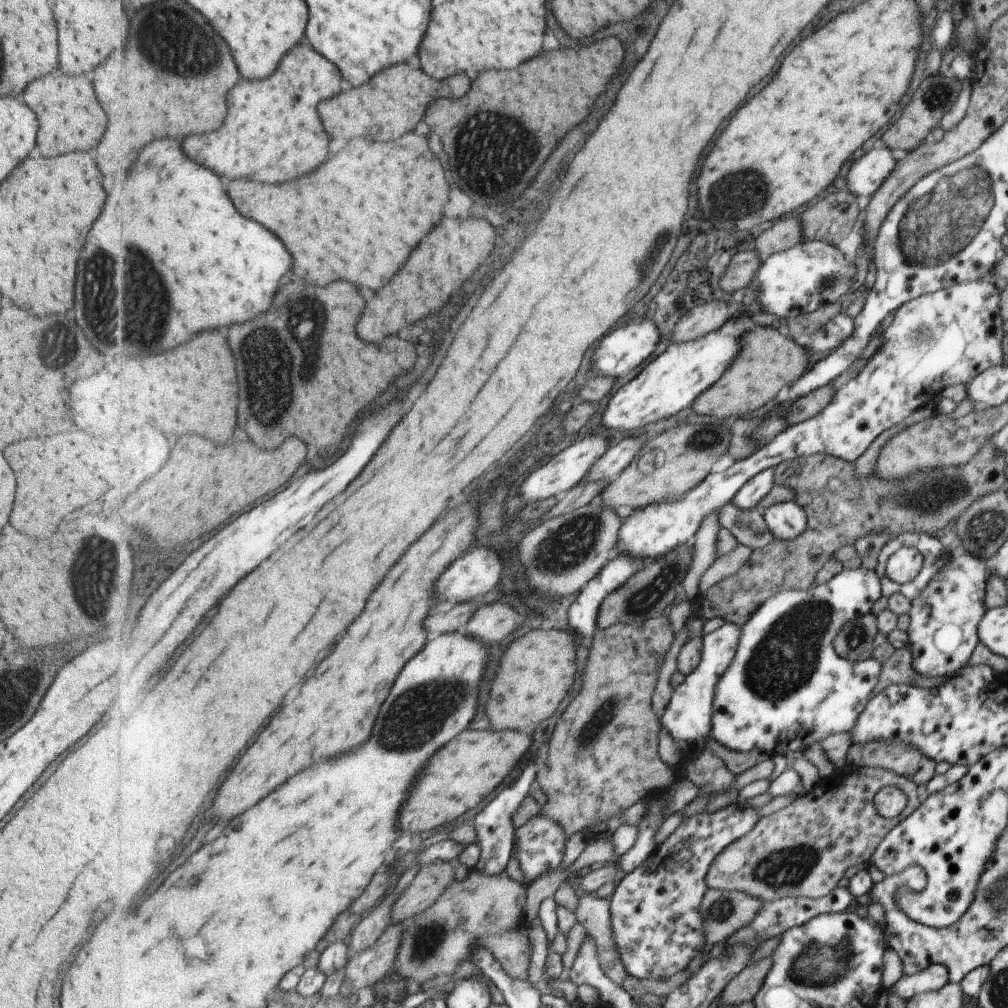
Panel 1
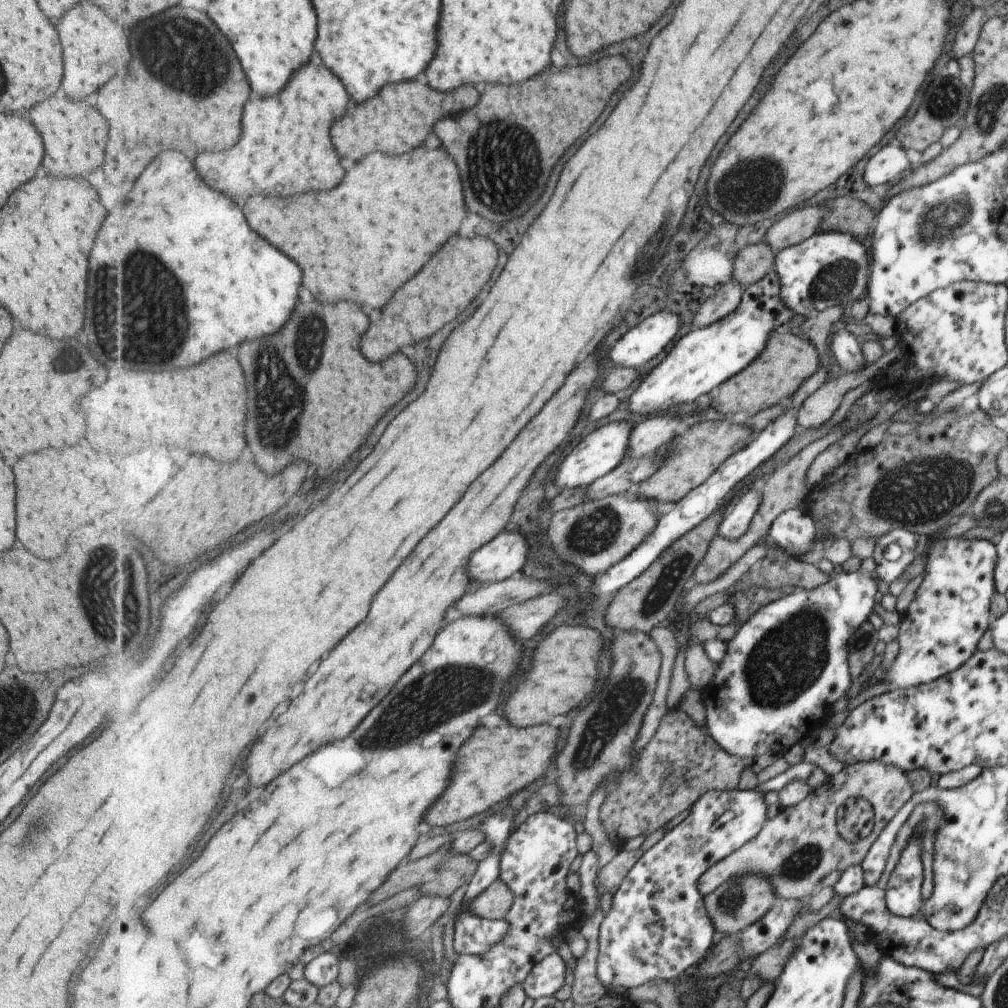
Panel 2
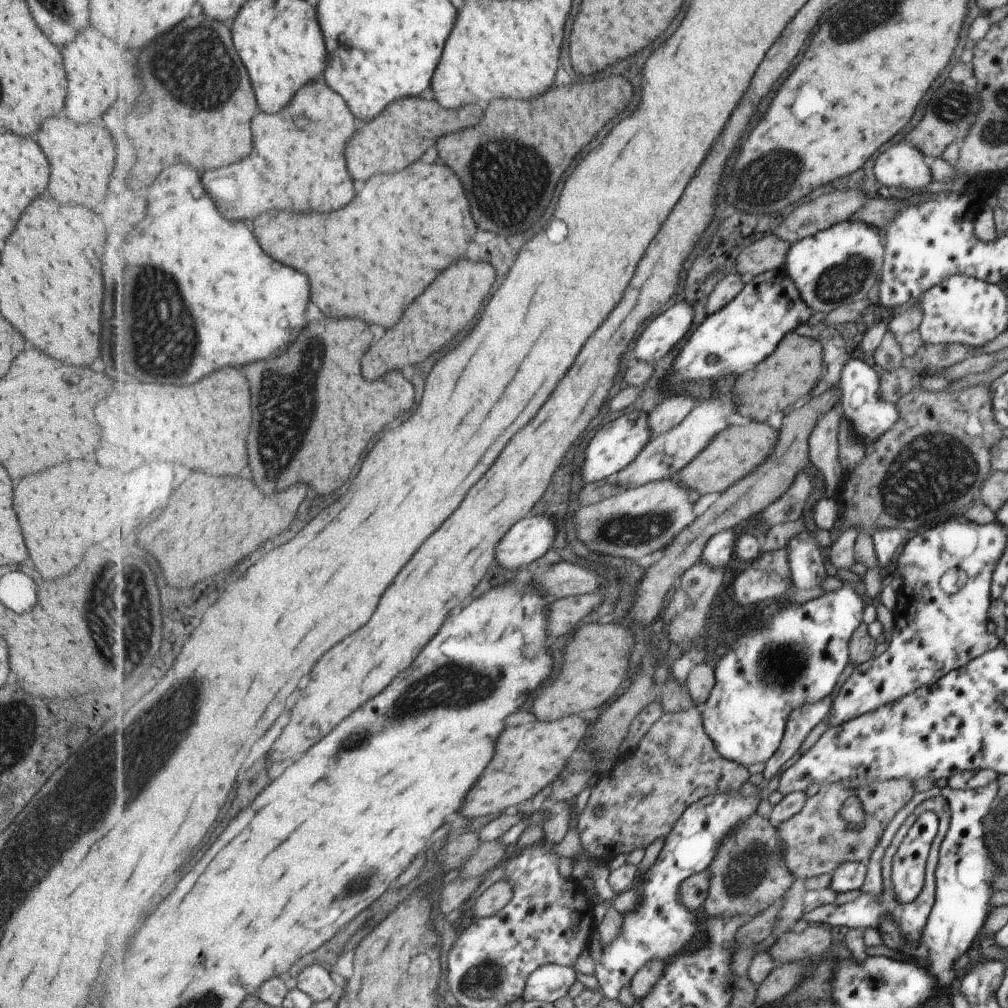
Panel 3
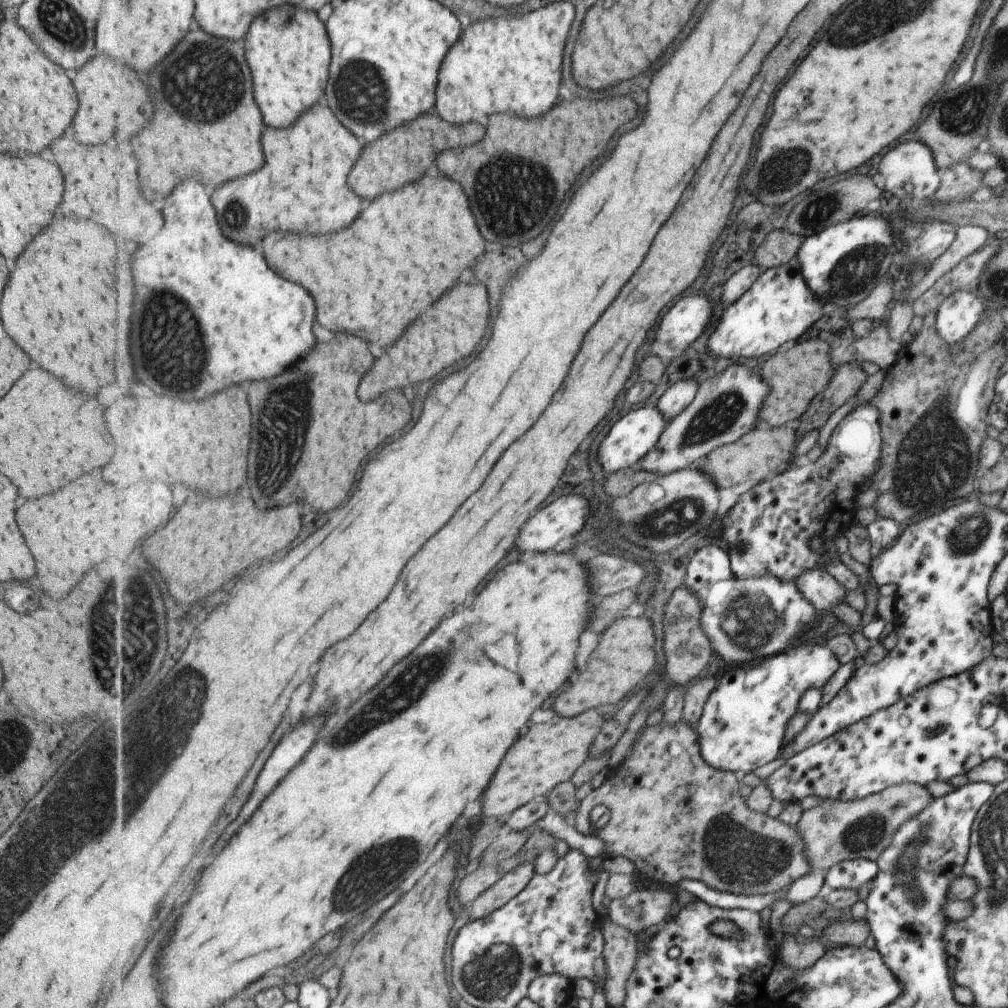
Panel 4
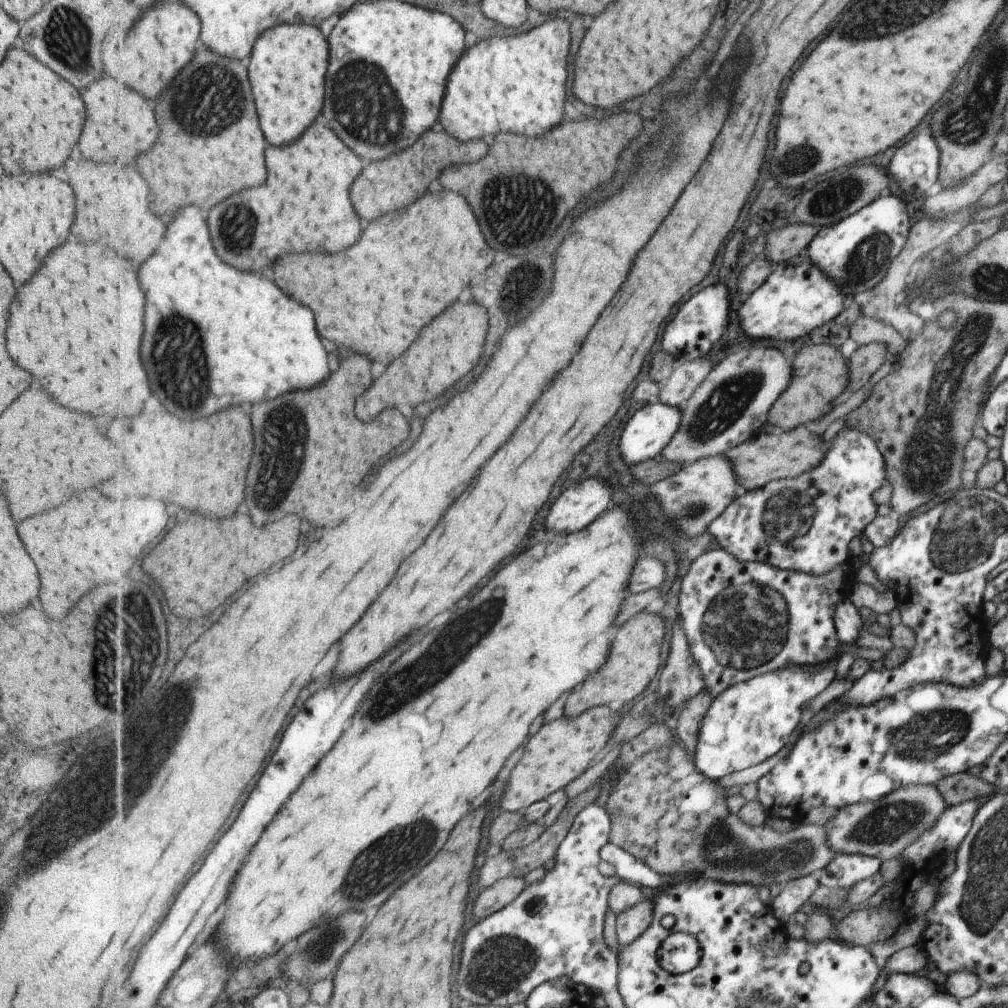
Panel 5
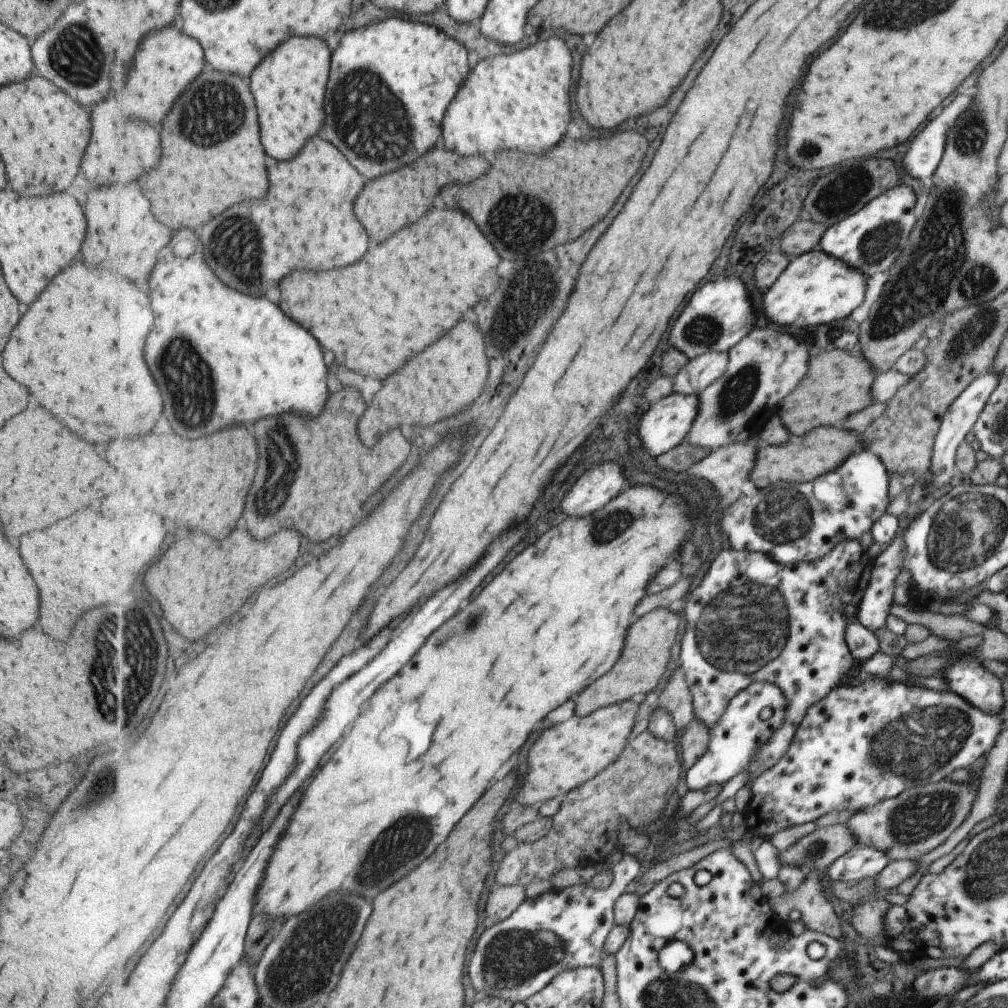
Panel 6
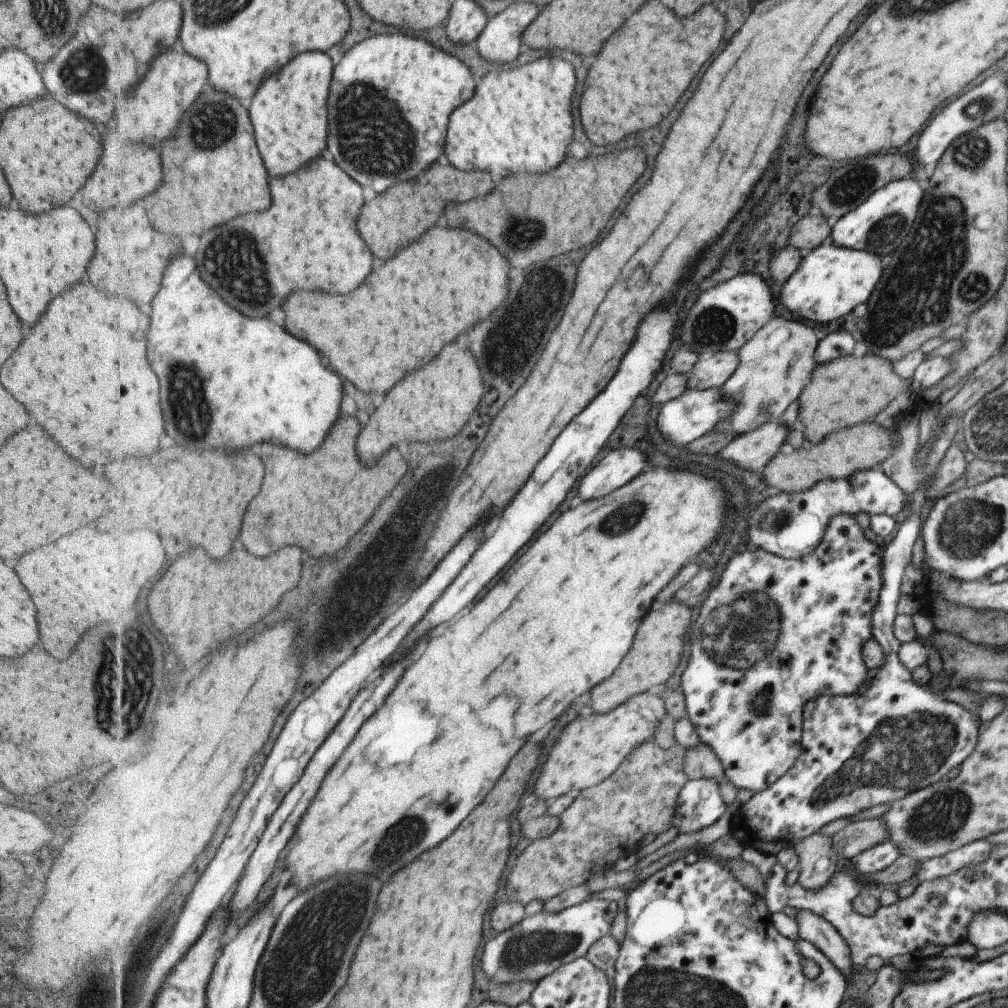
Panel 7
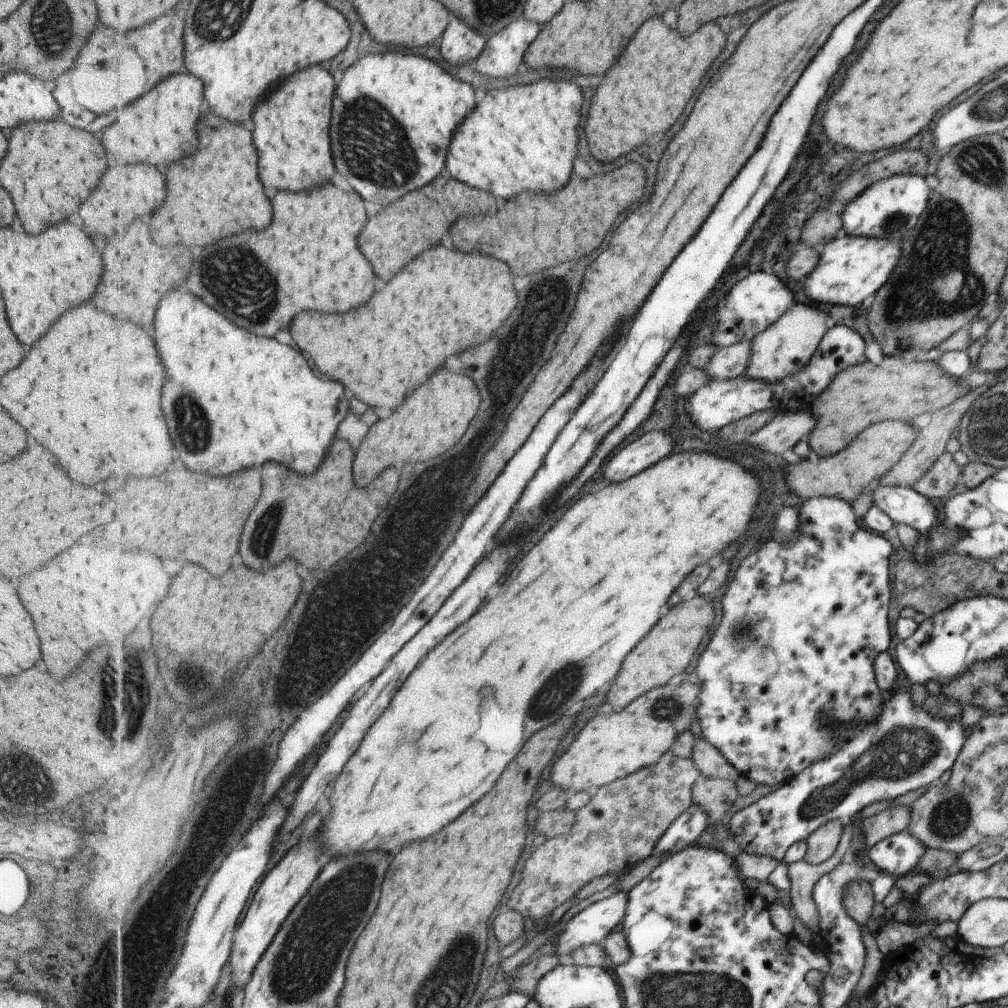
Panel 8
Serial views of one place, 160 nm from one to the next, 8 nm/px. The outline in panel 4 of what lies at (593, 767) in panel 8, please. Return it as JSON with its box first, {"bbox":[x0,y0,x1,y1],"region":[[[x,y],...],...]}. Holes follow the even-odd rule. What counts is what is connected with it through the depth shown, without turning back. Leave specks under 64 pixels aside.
{"bbox":[481,709,605,819],"region":[[[596,709],[586,710],[575,718],[553,718],[545,724],[537,724],[507,752],[503,768],[495,774],[491,788],[485,794],[481,809],[488,819],[511,816],[518,808],[535,799],[544,799],[548,792],[565,780],[572,780],[578,768],[589,759],[589,746],[593,746],[597,734],[603,730],[605,718]]]}

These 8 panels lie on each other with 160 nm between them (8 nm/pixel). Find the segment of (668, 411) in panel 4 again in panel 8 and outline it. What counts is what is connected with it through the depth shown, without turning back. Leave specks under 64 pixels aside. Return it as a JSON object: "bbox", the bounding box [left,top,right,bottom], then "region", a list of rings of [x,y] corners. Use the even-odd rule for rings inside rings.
{"bbox":[707,340,753,381],"region":[[[752,340],[721,347],[711,359],[707,370],[713,381],[726,381],[745,375],[750,365],[753,350]]]}

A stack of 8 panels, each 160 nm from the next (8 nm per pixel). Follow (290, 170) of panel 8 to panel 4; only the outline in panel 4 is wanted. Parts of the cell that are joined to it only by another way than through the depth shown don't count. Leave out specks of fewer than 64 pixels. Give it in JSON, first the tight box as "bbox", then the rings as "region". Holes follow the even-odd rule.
{"bbox":[245,8,332,128],"region":[[[275,8],[267,12],[267,16],[255,20],[255,28],[251,28],[251,40],[245,44],[247,60],[253,70],[255,80],[255,98],[259,100],[259,108],[263,112],[263,120],[273,128],[289,128],[297,122],[297,118],[309,110],[319,98],[325,94],[327,80],[330,79],[332,46],[326,23],[319,20],[315,12],[303,8]]]}

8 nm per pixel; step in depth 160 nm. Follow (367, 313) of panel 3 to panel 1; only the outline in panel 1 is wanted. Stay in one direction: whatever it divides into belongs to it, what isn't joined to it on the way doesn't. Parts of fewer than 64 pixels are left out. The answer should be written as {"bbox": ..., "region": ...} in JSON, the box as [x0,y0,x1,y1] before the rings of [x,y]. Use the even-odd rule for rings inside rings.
{"bbox":[229,134,451,292],"region":[[[407,134],[403,140],[389,144],[367,142],[365,138],[353,140],[339,158],[329,160],[319,172],[295,184],[271,186],[235,180],[229,194],[243,216],[259,220],[287,244],[289,252],[295,256],[295,272],[309,280],[309,284],[329,286],[331,282],[347,280],[359,288],[377,292],[391,282],[421,240],[443,220],[443,208],[449,202],[451,186],[441,160],[429,148],[428,136]]]}

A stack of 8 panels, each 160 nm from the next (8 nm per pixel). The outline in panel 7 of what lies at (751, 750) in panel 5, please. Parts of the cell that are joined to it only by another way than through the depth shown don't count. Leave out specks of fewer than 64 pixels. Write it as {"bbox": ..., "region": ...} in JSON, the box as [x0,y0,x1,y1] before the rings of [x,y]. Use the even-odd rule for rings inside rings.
{"bbox":[673,779,727,834],"region":[[[715,779],[689,780],[683,787],[673,824],[679,834],[691,834],[713,826],[727,812],[721,794]]]}

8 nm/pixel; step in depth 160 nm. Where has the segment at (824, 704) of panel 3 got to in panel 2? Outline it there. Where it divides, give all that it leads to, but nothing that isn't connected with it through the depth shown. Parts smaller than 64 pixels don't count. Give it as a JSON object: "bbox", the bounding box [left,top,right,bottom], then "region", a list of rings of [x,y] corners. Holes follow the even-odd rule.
{"bbox":[599,789,768,990],"region":[[[712,789],[690,808],[690,813],[681,824],[675,826],[633,866],[621,887],[613,896],[611,910],[605,914],[600,927],[599,978],[605,988],[619,990],[645,986],[655,980],[675,980],[687,972],[687,968],[706,958],[714,946],[716,929],[711,921],[705,896],[699,892],[699,880],[703,874],[723,858],[754,840],[768,819],[765,794],[759,790],[730,791]]]}

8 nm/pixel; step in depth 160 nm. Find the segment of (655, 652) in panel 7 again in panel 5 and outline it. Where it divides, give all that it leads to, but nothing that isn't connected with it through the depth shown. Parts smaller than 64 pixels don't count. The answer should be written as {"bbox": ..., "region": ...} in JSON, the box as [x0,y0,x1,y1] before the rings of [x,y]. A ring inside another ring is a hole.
{"bbox":[567,612,665,716],"region":[[[641,612],[631,618],[621,628],[616,628],[613,652],[603,668],[603,672],[597,672],[591,676],[591,684],[583,684],[581,690],[573,692],[567,702],[567,716],[581,716],[591,706],[599,707],[608,705],[613,700],[631,702],[637,696],[641,696],[647,686],[653,682],[653,678],[659,674],[661,668],[661,648],[665,638],[665,618],[658,614]]]}

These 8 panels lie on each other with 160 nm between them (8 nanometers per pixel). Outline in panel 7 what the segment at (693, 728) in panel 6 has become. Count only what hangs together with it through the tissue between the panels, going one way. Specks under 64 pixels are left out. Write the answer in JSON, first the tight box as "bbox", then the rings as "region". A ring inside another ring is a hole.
{"bbox":[686,742,739,805],"region":[[[701,742],[694,749],[688,750],[686,772],[691,781],[715,779],[719,783],[720,791],[723,793],[723,802],[726,805],[735,800],[739,794],[738,788],[727,776],[723,763],[708,744]]]}

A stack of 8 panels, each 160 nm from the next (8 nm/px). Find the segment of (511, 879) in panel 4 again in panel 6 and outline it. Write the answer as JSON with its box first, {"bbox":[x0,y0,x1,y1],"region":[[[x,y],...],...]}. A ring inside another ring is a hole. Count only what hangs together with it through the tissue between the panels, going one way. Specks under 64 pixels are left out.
{"bbox":[487,885,528,926],"region":[[[519,885],[501,887],[489,896],[487,904],[487,924],[493,926],[507,920],[528,898],[526,887]]]}

